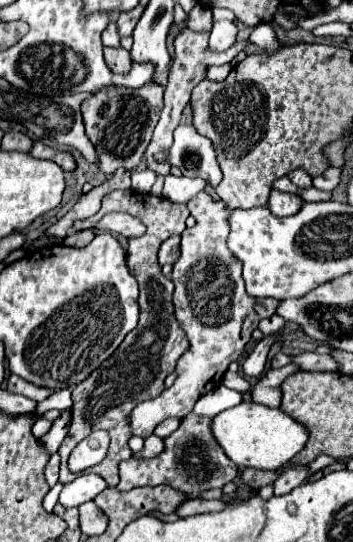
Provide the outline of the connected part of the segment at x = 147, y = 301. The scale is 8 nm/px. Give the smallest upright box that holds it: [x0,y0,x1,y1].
[58,189,190,487]

